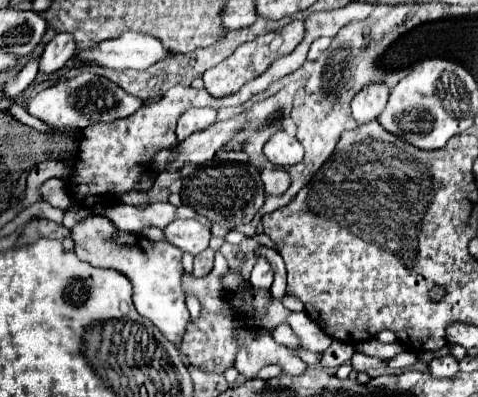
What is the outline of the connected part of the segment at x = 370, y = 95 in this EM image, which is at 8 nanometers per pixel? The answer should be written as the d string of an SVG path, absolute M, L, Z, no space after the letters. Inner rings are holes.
M373 83L367 85L363 91L359 91L359 95L351 101L351 111L357 123L367 123L377 119L385 105L387 105L387 97L389 97L389 89L383 83Z

